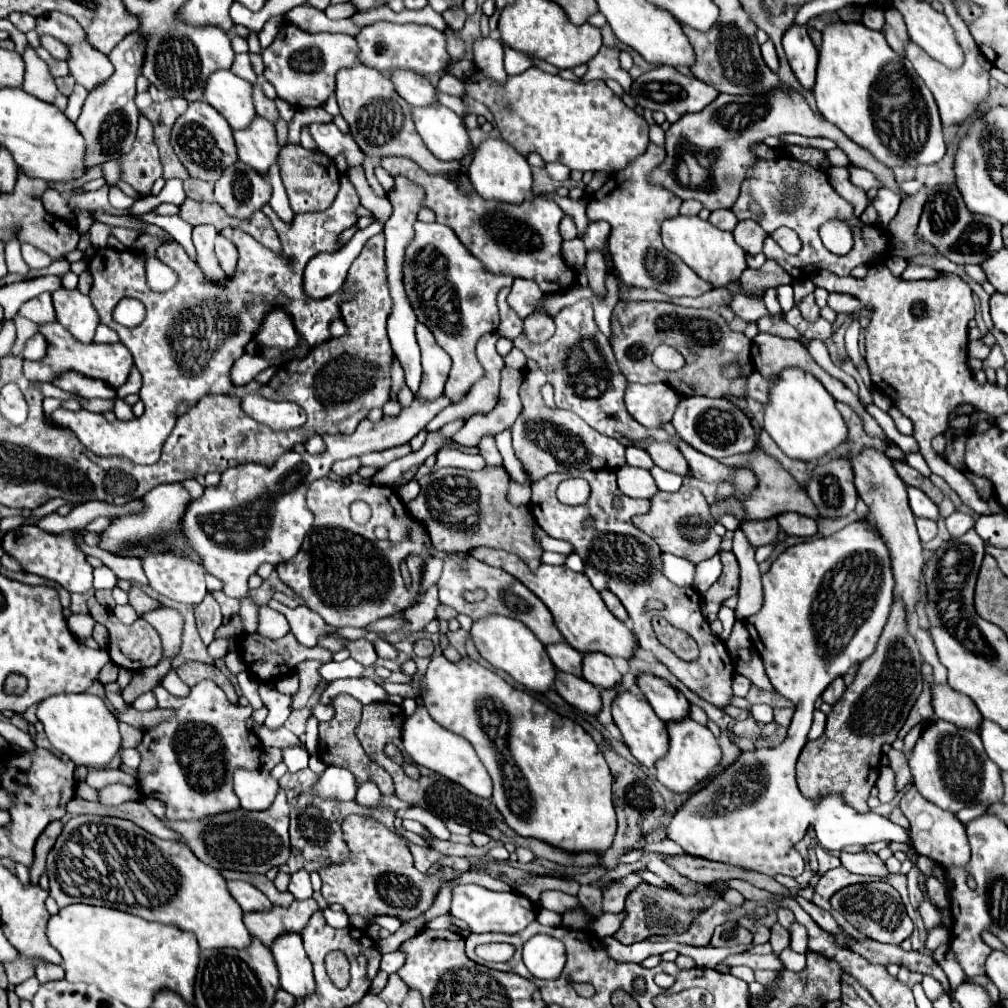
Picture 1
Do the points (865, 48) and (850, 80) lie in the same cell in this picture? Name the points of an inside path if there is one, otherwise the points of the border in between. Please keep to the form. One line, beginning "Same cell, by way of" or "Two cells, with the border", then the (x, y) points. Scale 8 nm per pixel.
Same cell, by way of (864, 65)

